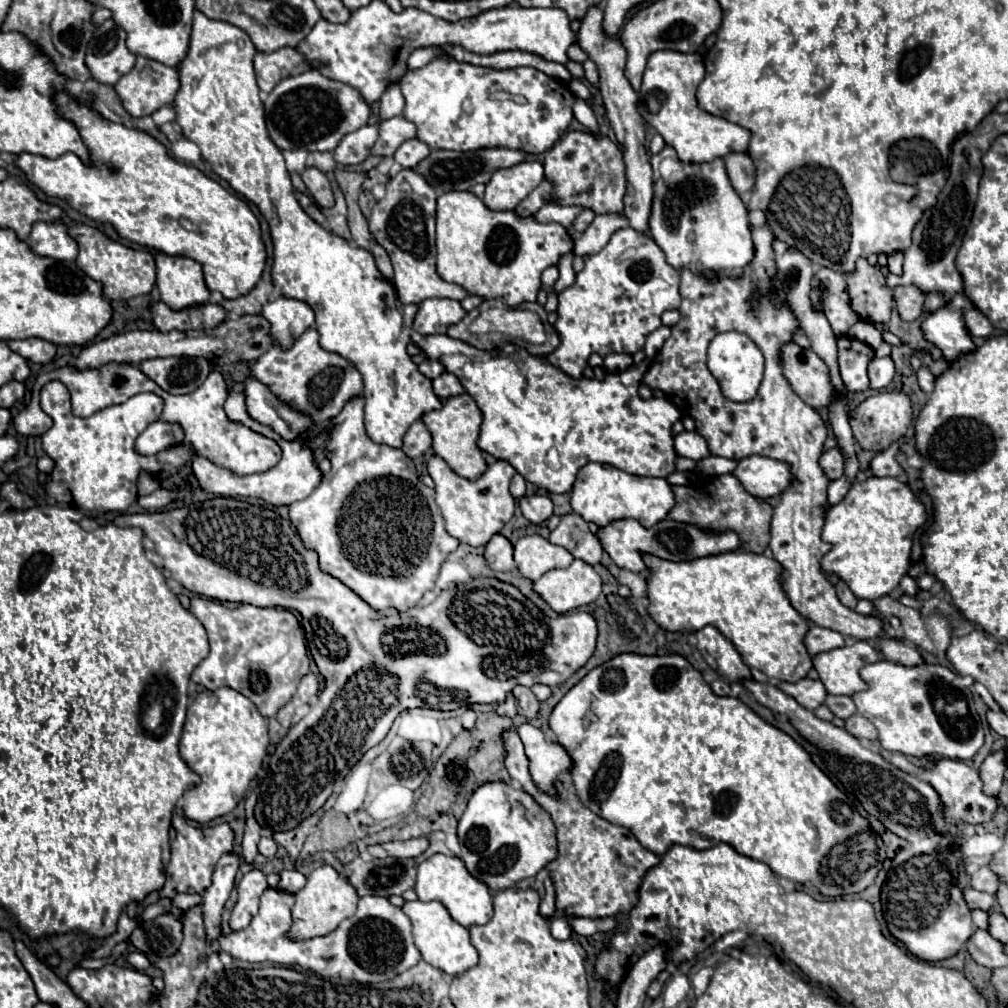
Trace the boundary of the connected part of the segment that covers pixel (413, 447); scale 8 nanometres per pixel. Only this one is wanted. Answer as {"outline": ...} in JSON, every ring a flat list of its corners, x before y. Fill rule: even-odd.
{"outline":[[416,420,408,434,404,436,404,446,402,450,410,456,410,458,416,458,420,454,424,454,426,450,432,448,432,434,428,430,428,426,422,422,422,420]]}

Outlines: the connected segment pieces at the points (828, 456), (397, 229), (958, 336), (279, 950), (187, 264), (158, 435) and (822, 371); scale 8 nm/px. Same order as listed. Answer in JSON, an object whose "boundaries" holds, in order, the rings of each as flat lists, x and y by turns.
{"boundaries":[[[834,446,834,448,826,450,820,458,820,466,824,468,824,472,830,480,840,478,844,474,844,454,840,452,840,448]],[[400,170,386,184,386,196,374,206,368,224,378,244,388,252,394,266,394,288,402,304,420,304,426,298,452,298,464,300,468,292,442,280,436,272,436,248,422,240,434,240,434,216,436,216,436,192,414,170]],[[958,292,954,294,954,298,948,300,948,304,940,306,936,312,930,312,922,320,920,328,924,338,932,342,936,348,940,348,942,356,948,362,954,362,954,358,960,358,962,354,970,354,970,350,976,350,962,318,962,314,970,308,974,308,974,304,966,298,964,292]],[[266,888,260,898,260,910,246,926,246,930,224,934,220,938,222,950,246,962,278,962,282,966,312,970,324,978,340,976,356,980,360,984,378,984,392,980,394,976,402,974,422,958,418,948,414,946,410,918,398,906,392,906,388,898,382,896,360,898,356,914,346,918,334,932,304,942,292,942,286,938,286,932,292,924,290,916,292,904,294,904,292,894]],[[158,252,156,256,156,286,160,290,160,300,168,304,172,310,182,310,196,304,206,304,210,298,210,290,204,284,202,266,186,256,168,256]],[[156,420,138,436,136,450,140,454,152,456,152,454,158,454,170,446,176,446,182,440,184,440,184,430,180,424]],[[790,342,782,350,782,364,784,364,784,376,788,378,792,390,812,408,824,408,830,406,830,398,834,398,834,386,830,386,830,370,826,370,826,364,818,354,812,350,804,350,798,344]]]}

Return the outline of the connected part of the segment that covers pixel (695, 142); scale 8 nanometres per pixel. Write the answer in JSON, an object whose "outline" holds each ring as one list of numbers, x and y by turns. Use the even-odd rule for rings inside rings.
{"outline":[[660,50,648,58,640,88,640,114,658,130,668,146,672,146,682,162,712,162,732,152,746,152,750,132,738,124,704,112,696,102,696,88,702,82,706,70,700,54,684,54,674,50],[660,94,660,98,656,98],[642,100,648,108,642,108]]}

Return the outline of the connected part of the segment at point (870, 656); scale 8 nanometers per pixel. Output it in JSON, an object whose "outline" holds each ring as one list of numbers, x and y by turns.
{"outline":[[854,642,852,646,814,656,814,668,818,670,828,694,852,696,866,690,866,682,860,678,862,666,878,660,880,654,868,642]]}

